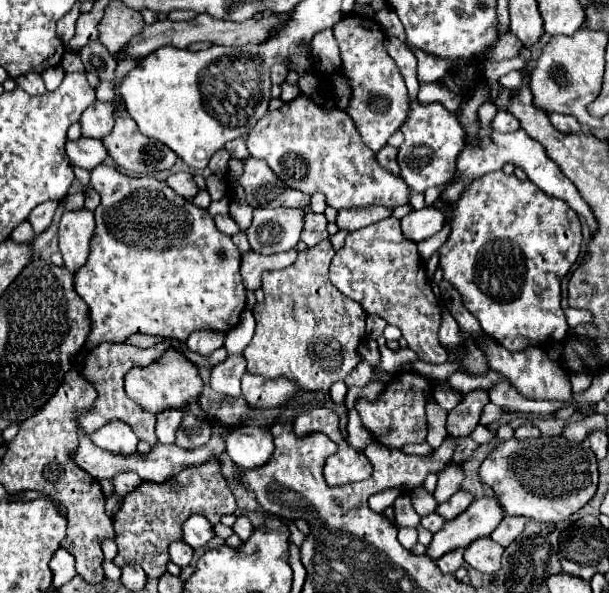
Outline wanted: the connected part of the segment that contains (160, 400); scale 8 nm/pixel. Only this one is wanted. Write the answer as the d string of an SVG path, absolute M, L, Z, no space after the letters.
M167 350L153 366L147 368L131 368L125 374L125 392L131 400L135 400L145 410L159 414L167 408L179 408L185 410L189 402L197 400L203 392L203 380L199 376L199 370L193 362L189 362L181 352Z

